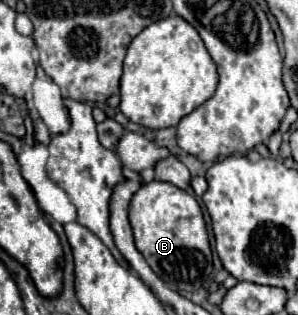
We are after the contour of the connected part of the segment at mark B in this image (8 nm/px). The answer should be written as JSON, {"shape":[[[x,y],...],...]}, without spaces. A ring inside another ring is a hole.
{"shape":[[[163,181],[145,183],[131,197],[129,223],[135,237],[135,247],[139,253],[143,253],[153,273],[167,287],[179,291],[197,291],[211,275],[213,257],[205,219],[199,203],[187,191]]]}

